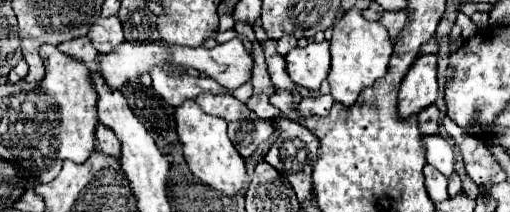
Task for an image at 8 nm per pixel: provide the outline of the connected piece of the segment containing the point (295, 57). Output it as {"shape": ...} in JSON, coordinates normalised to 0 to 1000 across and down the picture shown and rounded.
{"shape":[[[604,203],[596,231],[576,222],[561,269],[561,344],[569,373],[600,420],[627,420],[627,392],[647,335],[647,203]]]}

